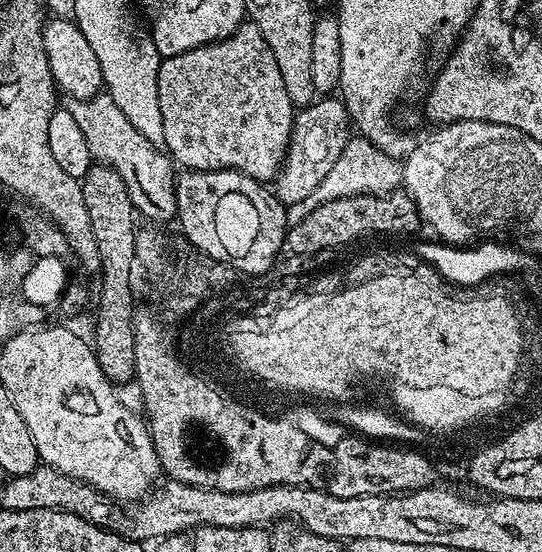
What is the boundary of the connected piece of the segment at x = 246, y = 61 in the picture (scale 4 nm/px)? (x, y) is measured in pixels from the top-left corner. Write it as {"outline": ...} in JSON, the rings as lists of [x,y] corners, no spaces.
{"outline":[[[244,20],[222,42],[163,58],[157,96],[164,129],[162,145],[180,167],[236,170],[264,184],[278,175],[297,110],[285,92],[277,60],[254,22]]]}

